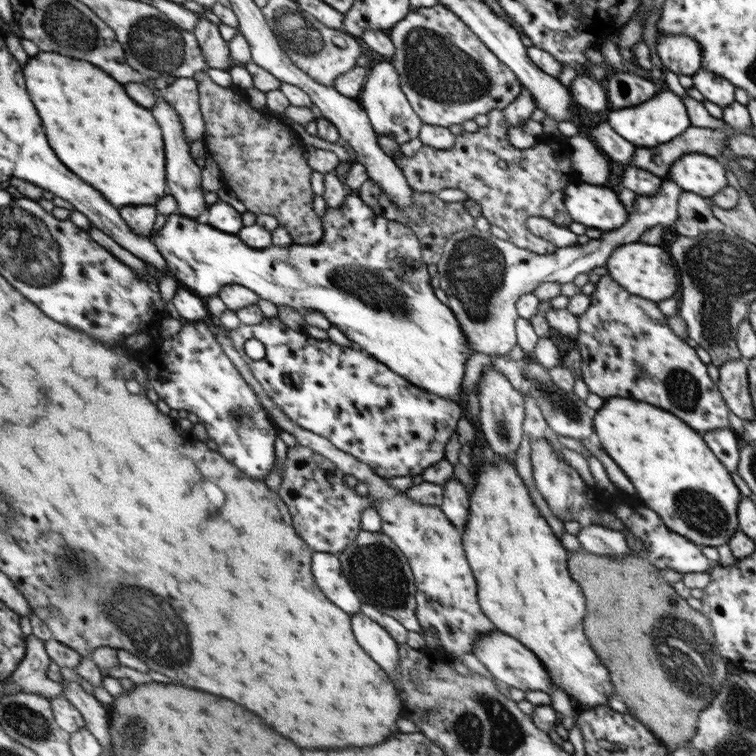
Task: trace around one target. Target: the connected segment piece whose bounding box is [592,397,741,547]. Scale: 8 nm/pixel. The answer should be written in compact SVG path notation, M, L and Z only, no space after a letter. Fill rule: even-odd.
M605 398L604 406L598 412L593 412L592 417L602 448L632 480L642 502L646 506L652 506L652 510L656 510L660 518L667 522L668 528L702 546L717 547L728 544L739 528L740 490L730 478L727 467L716 458L711 447L706 446L707 442L702 440L701 433L696 434L690 426L676 418L675 414L650 406L646 402L636 402L636 399Z

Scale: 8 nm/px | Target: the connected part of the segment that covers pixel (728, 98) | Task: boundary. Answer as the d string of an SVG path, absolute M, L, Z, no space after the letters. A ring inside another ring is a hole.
M702 66L698 72L692 75L694 88L697 88L706 100L724 108L732 105L735 86L728 79L704 69Z

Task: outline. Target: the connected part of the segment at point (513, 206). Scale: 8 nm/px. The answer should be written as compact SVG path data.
M494 109L486 115L488 125L479 127L474 133L463 131L458 134L453 148L437 150L430 145L422 145L416 156L402 156L395 158L394 162L414 191L437 194L446 188L460 189L469 200L480 205L482 216L491 225L500 226L508 233L508 241L512 244L536 254L552 254L557 246L532 234L526 220L530 216L540 216L568 228L574 219L566 208L565 190L577 180L577 176L570 170L562 170L566 164L562 166L558 162L558 150L554 150L554 154L536 154L536 148L515 148L508 141L511 126L503 111Z

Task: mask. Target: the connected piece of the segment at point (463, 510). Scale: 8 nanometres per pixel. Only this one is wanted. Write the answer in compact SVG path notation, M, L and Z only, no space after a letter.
M455 476L450 477L443 484L444 486L444 498L442 499L441 507L444 510L444 514L457 527L462 528L466 526L466 518L468 518L468 496L469 492Z

